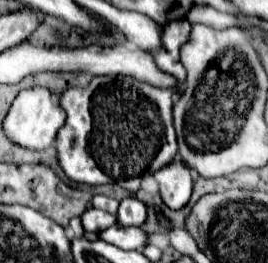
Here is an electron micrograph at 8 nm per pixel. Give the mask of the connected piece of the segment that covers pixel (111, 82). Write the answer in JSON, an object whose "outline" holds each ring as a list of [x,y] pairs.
{"outline":[[[187,19],[171,21],[161,31],[161,47],[157,51],[149,51],[155,65],[161,71],[165,71],[177,79],[175,87],[161,89],[161,87],[153,87],[145,81],[137,81],[127,75],[117,75],[117,77],[103,75],[103,77],[93,77],[91,85],[85,89],[69,87],[67,91],[63,91],[59,103],[67,113],[67,121],[57,133],[57,155],[59,155],[59,163],[65,171],[65,175],[69,179],[79,181],[79,183],[89,183],[89,185],[119,183],[121,187],[135,193],[145,175],[159,171],[159,167],[165,167],[167,163],[171,163],[175,159],[177,137],[175,137],[175,129],[173,129],[171,109],[173,109],[173,95],[177,93],[177,89],[181,87],[181,83],[185,79],[185,67],[181,65],[179,49],[189,41],[189,33],[191,33],[191,23]]]}

